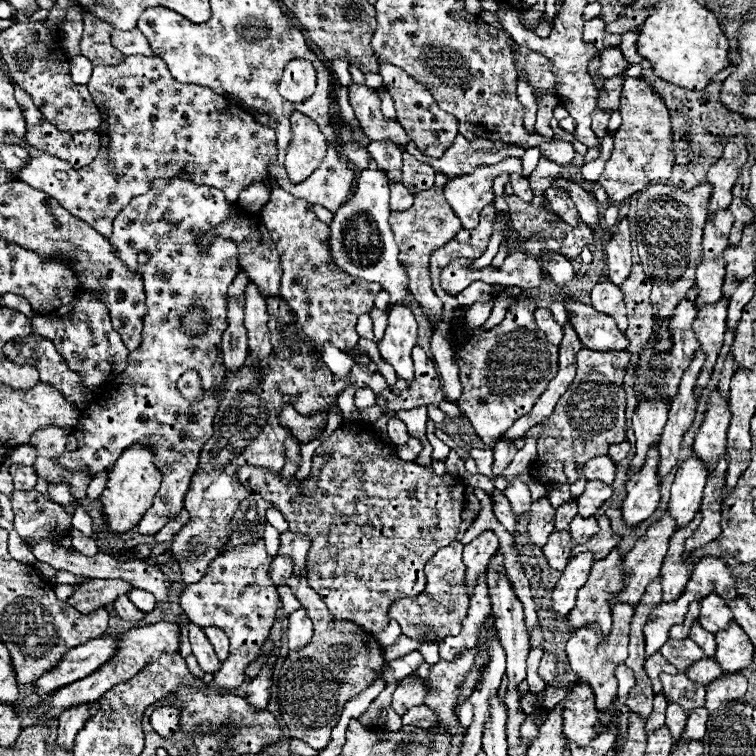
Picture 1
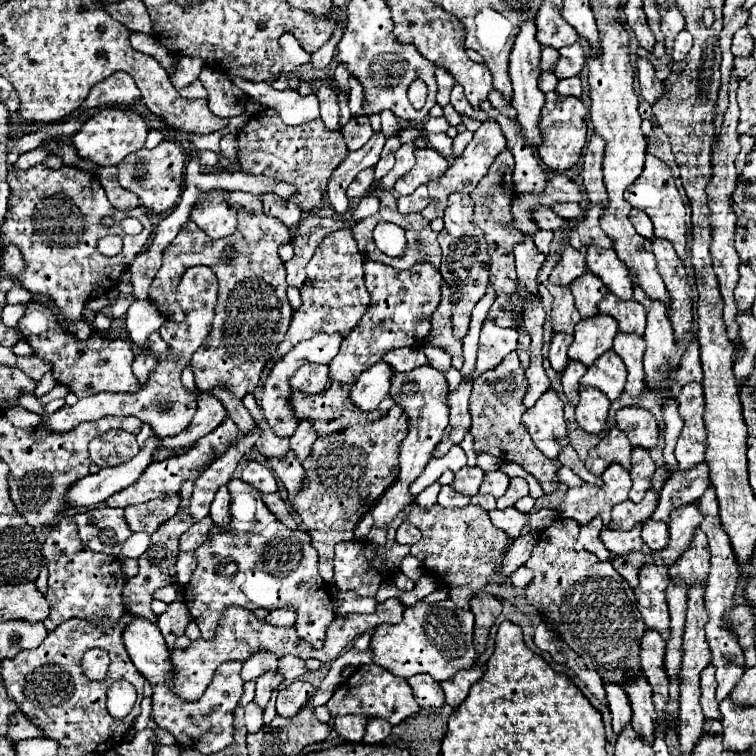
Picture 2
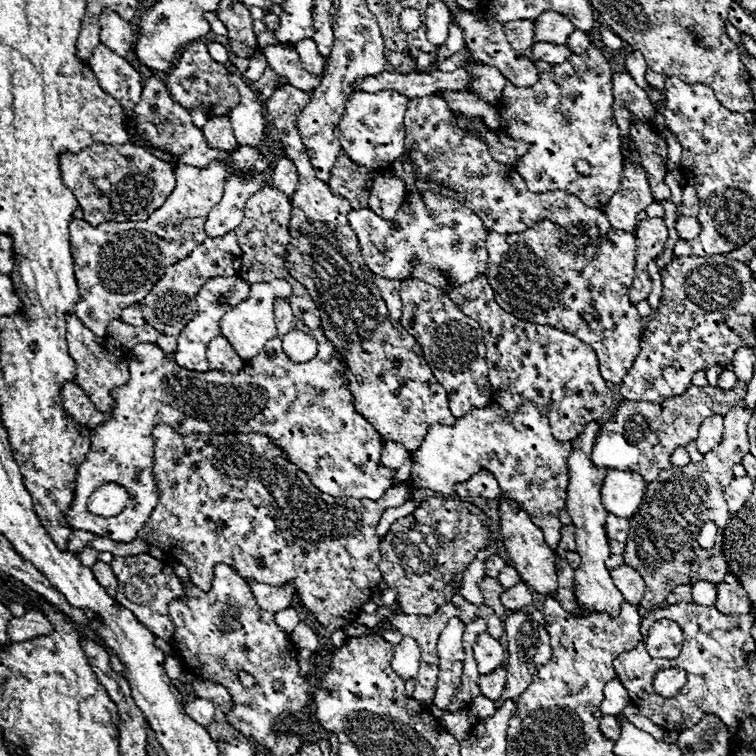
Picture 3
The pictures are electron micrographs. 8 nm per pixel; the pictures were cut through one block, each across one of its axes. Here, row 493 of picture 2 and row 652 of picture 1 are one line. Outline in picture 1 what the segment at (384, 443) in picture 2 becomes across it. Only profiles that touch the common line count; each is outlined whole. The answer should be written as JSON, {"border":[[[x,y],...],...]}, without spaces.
{"border":[[[306,570],[302,578],[292,576],[288,586],[306,608],[308,618],[314,622],[314,636],[308,646],[286,656],[280,670],[274,672],[276,696],[280,704],[280,720],[292,738],[306,742],[314,750],[322,750],[332,728],[338,724],[344,704],[362,694],[374,680],[384,676],[384,652],[378,640],[348,620],[336,620],[320,596],[306,584]]]}

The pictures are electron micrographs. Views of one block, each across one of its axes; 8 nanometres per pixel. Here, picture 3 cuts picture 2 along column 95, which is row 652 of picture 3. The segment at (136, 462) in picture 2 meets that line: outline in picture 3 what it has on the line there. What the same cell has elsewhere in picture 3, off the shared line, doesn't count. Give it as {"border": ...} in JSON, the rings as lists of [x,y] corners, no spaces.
{"border":[[[484,632],[474,644],[474,660],[478,664],[480,674],[490,674],[506,664],[506,650],[498,640]]]}

